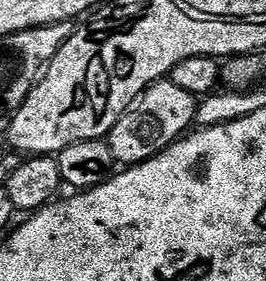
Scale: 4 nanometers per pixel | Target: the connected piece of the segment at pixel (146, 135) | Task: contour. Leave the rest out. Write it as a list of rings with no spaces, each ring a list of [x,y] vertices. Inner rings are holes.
[[[169,79],[152,83],[124,111],[121,119],[117,119],[117,123],[105,138],[109,151],[113,151],[116,166],[140,165],[168,149],[172,143],[178,141],[195,125],[196,108],[196,97],[189,95],[189,91],[184,91],[182,87],[177,87],[177,83]]]

